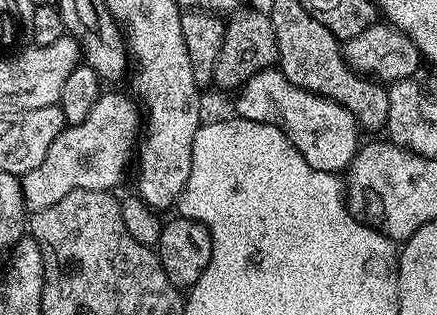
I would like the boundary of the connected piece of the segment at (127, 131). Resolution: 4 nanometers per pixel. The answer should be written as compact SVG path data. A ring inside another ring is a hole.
M102 93L91 112L87 112L87 120L66 125L65 130L55 136L51 148L47 148L43 164L20 175L26 211L51 208L51 204L59 204L59 200L72 190L112 191L113 186L124 180L125 169L128 166L130 169L143 130L142 111L138 103L125 94Z

